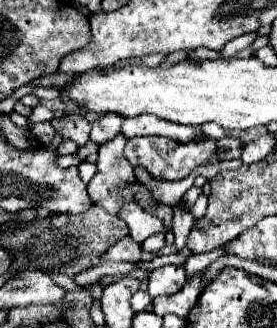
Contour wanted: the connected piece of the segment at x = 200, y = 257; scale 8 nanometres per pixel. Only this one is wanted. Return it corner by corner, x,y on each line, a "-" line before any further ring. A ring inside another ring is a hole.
224,246
222,248
216,248
216,250
210,250
210,252
204,252
204,254
192,254
188,260
186,260
186,274
188,278
194,276
196,272
202,272
204,268
208,268
214,260
218,260
220,256
224,256

